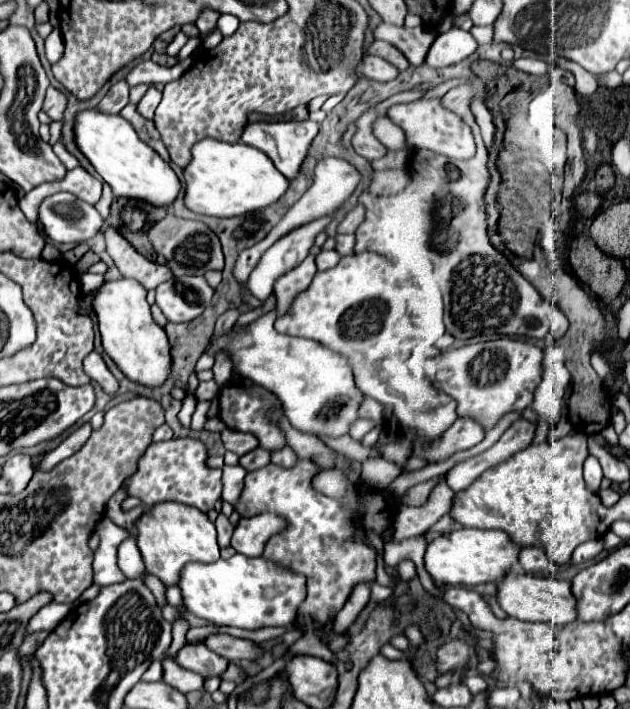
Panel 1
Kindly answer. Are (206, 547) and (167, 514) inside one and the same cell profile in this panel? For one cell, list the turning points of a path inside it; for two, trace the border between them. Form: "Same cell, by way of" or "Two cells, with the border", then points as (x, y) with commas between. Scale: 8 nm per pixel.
Same cell, by way of (193, 529), (183, 529)

